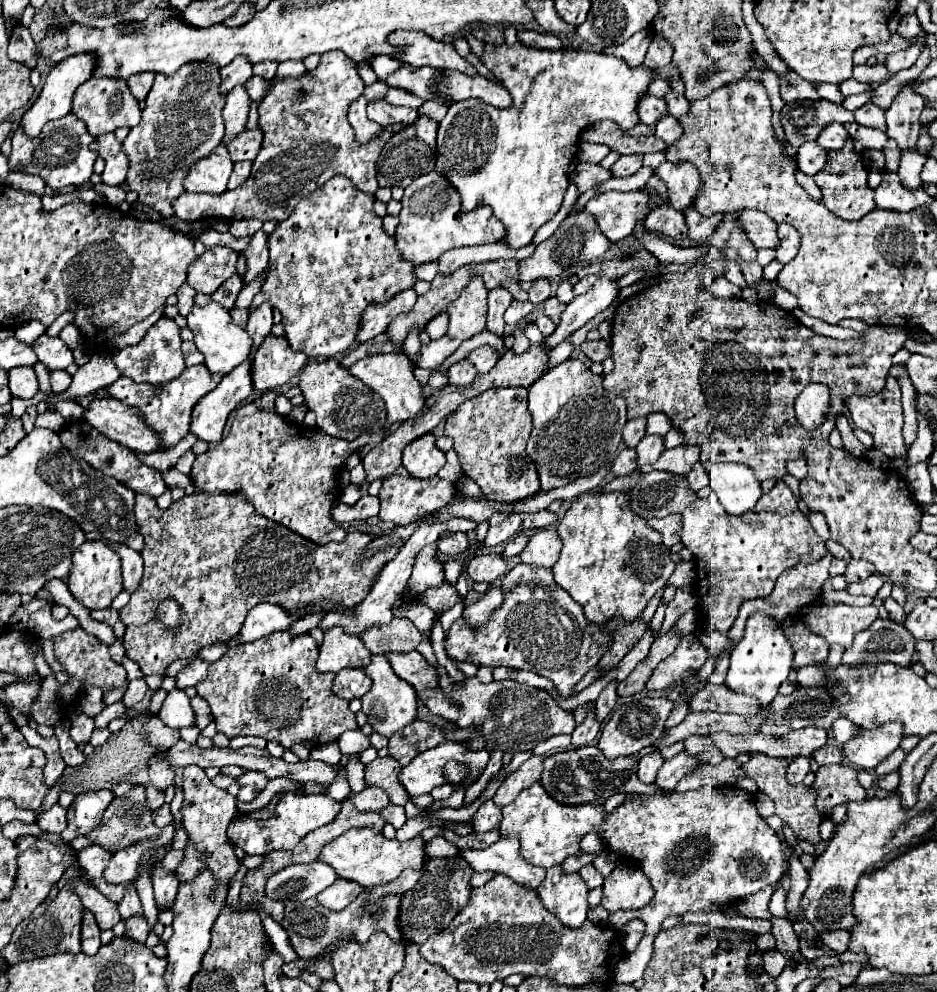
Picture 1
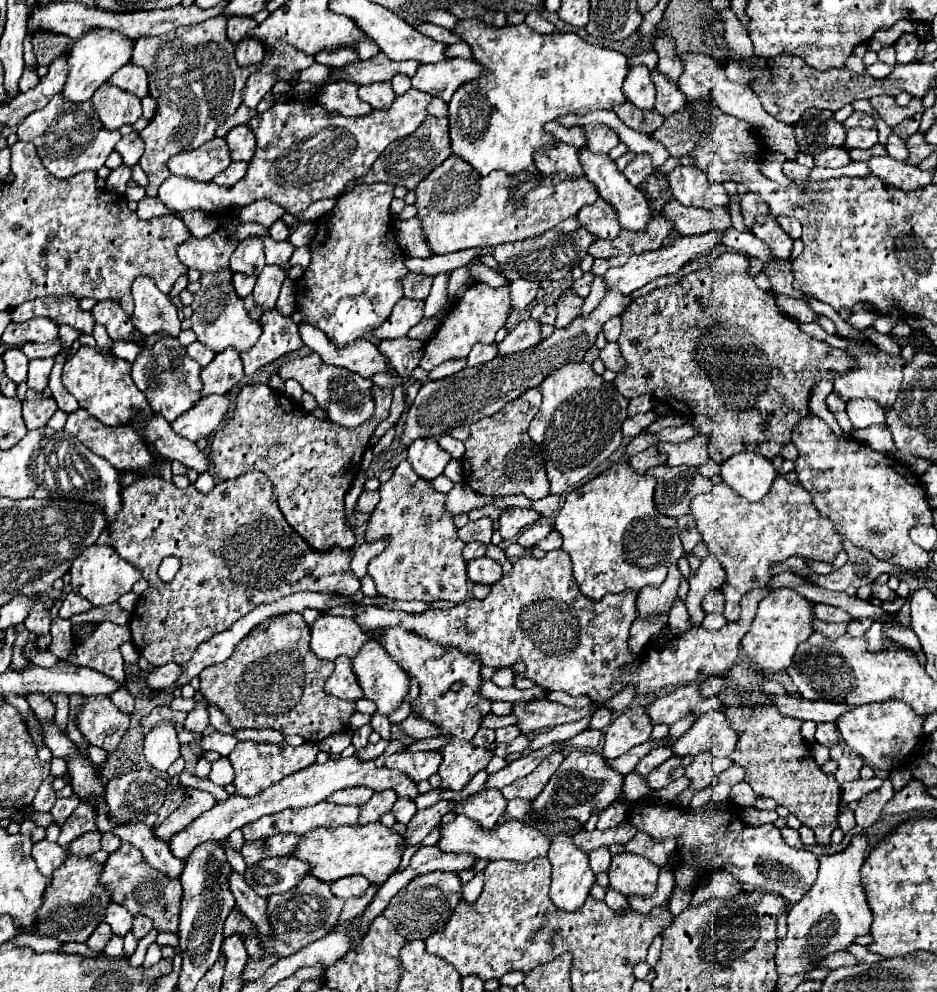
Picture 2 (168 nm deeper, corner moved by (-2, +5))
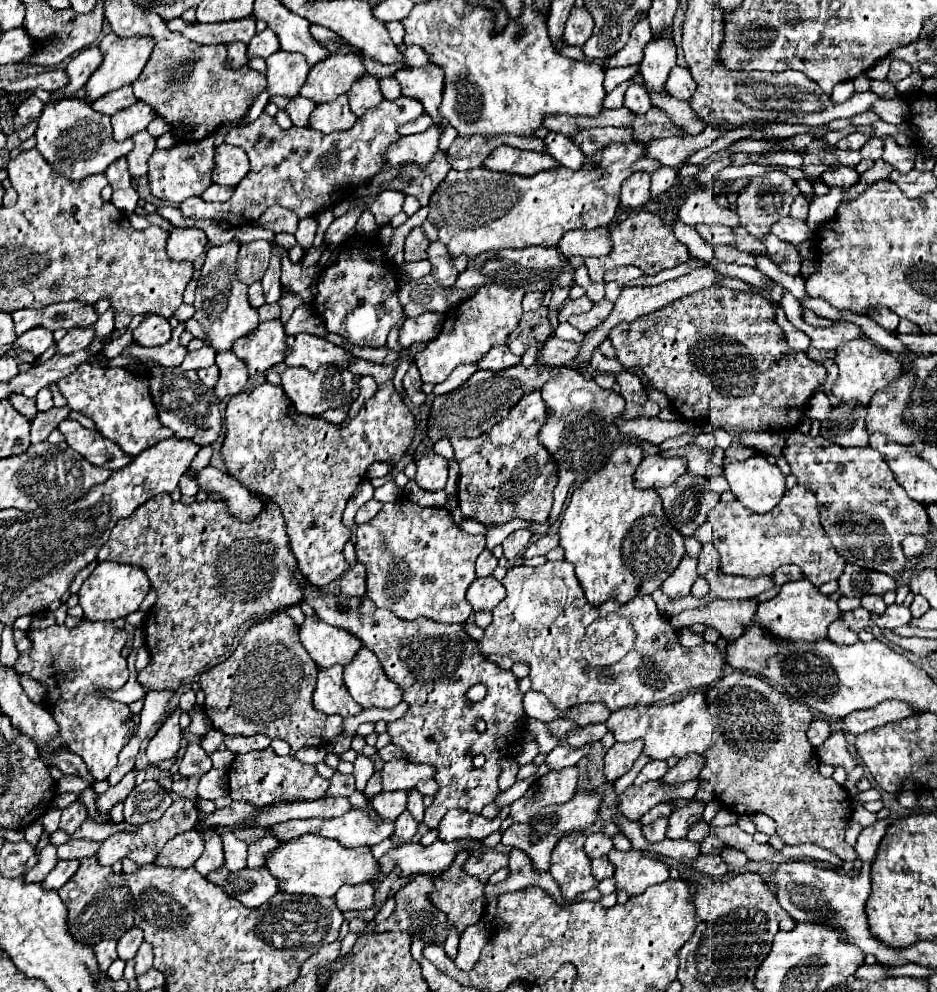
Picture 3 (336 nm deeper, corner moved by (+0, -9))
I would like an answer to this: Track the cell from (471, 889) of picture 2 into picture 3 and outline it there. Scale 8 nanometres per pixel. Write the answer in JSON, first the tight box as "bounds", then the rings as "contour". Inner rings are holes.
{"bounds":[444,929,458,959],"contour":[[[454,929],[450,931],[450,935],[448,935],[446,943],[444,943],[444,951],[446,951],[446,955],[448,955],[450,959],[454,959],[456,953],[458,953],[458,933],[456,933]]]}

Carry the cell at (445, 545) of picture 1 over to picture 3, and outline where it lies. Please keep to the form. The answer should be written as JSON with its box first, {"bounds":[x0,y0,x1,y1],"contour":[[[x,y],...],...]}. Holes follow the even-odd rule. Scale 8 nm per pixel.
{"bounds":[476,549,498,577],"contour":[[[484,549],[482,553],[480,553],[480,557],[478,557],[478,561],[476,561],[476,575],[478,577],[488,577],[488,575],[492,575],[492,571],[498,567],[498,559],[488,551],[488,549]]]}

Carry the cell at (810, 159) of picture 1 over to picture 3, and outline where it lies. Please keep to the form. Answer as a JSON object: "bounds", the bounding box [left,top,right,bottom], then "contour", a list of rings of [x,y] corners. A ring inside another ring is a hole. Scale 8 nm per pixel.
{"bounds":[822,167,860,187],"contour":[[[838,167],[838,169],[830,169],[822,175],[824,183],[828,187],[852,187],[860,181],[860,173],[852,167]]]}

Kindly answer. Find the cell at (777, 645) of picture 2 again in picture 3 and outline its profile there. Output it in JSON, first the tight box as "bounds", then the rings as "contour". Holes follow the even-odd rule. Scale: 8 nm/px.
{"bounds":[756,579,840,641],"contour":[[[808,579],[800,581],[788,581],[782,585],[780,593],[764,603],[758,605],[756,617],[760,619],[760,625],[776,635],[778,639],[804,639],[804,641],[818,641],[824,639],[828,633],[828,625],[840,615],[836,601],[828,599],[820,593],[816,585],[812,585]]]}

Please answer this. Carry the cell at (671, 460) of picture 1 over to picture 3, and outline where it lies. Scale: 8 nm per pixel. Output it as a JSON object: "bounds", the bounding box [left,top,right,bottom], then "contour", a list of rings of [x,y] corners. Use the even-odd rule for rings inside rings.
{"bounds":[660,445,722,477],"contour":[[[686,445],[680,449],[668,449],[660,453],[662,457],[684,457],[688,459],[688,473],[692,475],[702,475],[702,477],[712,477],[712,475],[720,475],[722,467],[712,463],[712,457],[708,455],[706,449],[696,447],[696,445]]]}

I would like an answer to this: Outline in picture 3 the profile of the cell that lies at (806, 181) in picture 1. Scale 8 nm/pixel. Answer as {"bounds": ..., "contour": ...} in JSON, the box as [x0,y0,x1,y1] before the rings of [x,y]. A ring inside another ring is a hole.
{"bounds":[736,169,800,237],"contour":[[[772,169],[772,171],[758,175],[758,177],[750,177],[746,187],[740,189],[738,199],[736,199],[736,213],[740,215],[740,225],[754,237],[768,235],[768,227],[776,219],[782,219],[790,213],[790,205],[798,195],[800,195],[800,189],[798,189],[796,181],[790,179],[780,169]]]}

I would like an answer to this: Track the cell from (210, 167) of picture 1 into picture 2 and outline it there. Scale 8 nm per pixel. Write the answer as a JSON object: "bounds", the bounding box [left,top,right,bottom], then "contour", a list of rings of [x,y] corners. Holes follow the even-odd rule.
{"bounds":[168,139,232,183],"contour":[[[214,139],[190,153],[180,153],[170,157],[168,169],[172,175],[208,183],[218,173],[222,173],[230,165],[230,161],[232,159],[226,139]]]}

